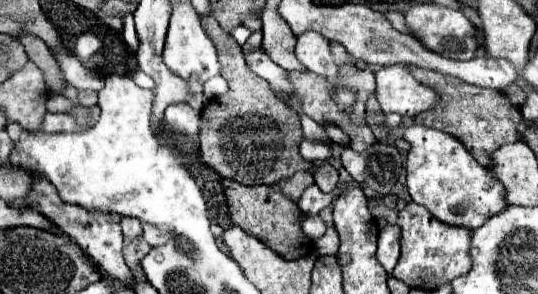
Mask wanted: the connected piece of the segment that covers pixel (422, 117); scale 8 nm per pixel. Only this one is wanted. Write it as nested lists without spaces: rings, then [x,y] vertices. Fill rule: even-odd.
[[[410,64],[408,70],[418,82],[422,82],[428,88],[432,88],[434,92],[438,92],[438,102],[430,110],[420,112],[414,118],[414,124],[438,128],[438,130],[454,136],[458,142],[462,142],[466,146],[466,150],[470,150],[470,154],[476,158],[478,164],[490,166],[490,154],[498,146],[520,138],[516,132],[516,124],[522,118],[520,108],[512,106],[508,102],[508,98],[502,96],[502,92],[492,90],[492,88],[480,88],[474,84],[466,84],[458,78],[450,78],[450,76],[444,76],[444,74],[414,66],[414,64]]]

